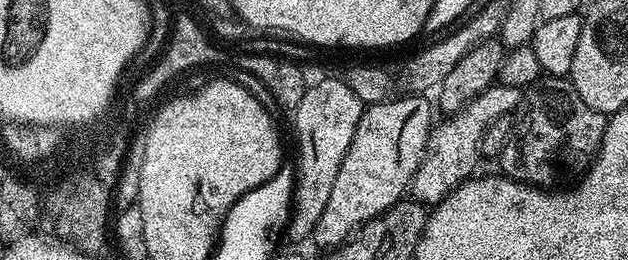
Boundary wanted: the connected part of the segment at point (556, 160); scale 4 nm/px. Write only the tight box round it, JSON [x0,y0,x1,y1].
[498,77,608,189]

